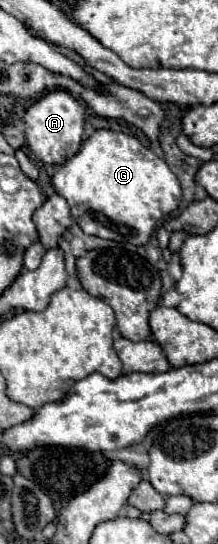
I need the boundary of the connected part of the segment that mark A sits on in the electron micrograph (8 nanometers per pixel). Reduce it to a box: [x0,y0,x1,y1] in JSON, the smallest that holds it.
[23,90,85,164]

